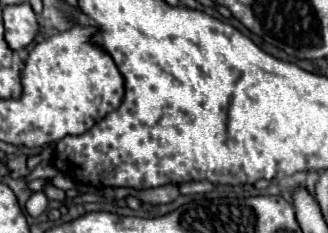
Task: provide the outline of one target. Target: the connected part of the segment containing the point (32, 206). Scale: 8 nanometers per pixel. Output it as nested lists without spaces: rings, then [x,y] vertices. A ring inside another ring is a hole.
[[[34,192],[34,194],[28,198],[28,202],[26,202],[26,210],[28,210],[30,216],[40,216],[40,214],[44,212],[46,204],[48,204],[46,194],[44,194],[44,192]]]

